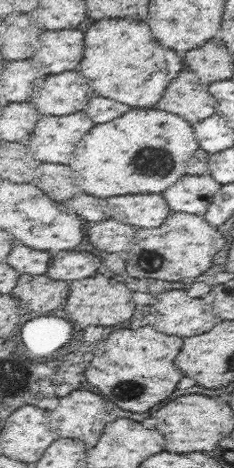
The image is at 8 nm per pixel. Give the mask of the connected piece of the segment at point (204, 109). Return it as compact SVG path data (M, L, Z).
M180 72L174 82L166 88L164 98L158 102L158 110L163 110L172 114L177 114L185 118L190 124L194 124L217 113L218 101L209 93L206 84L192 72Z

